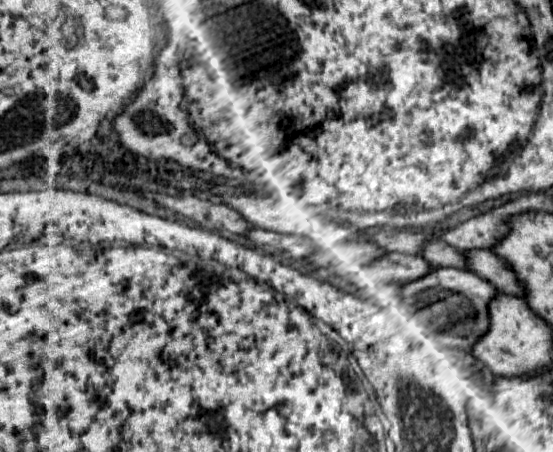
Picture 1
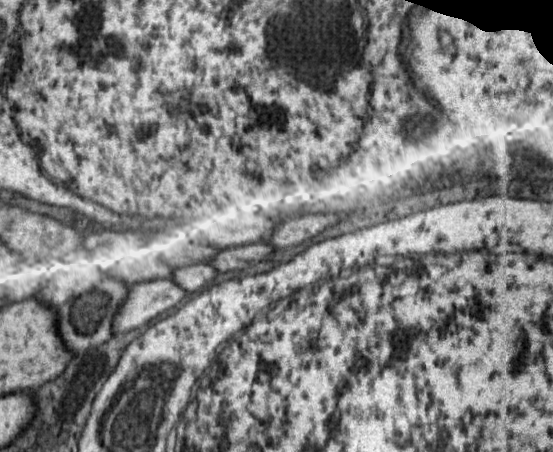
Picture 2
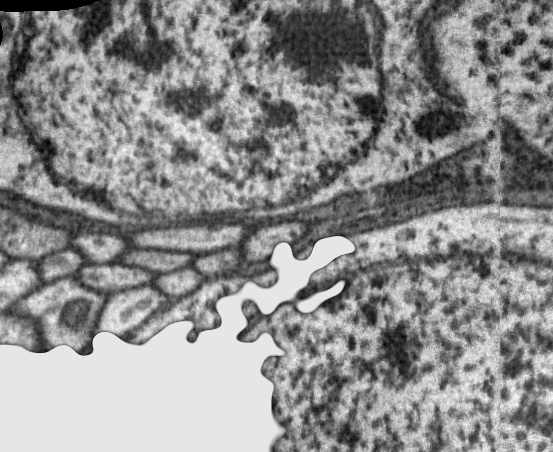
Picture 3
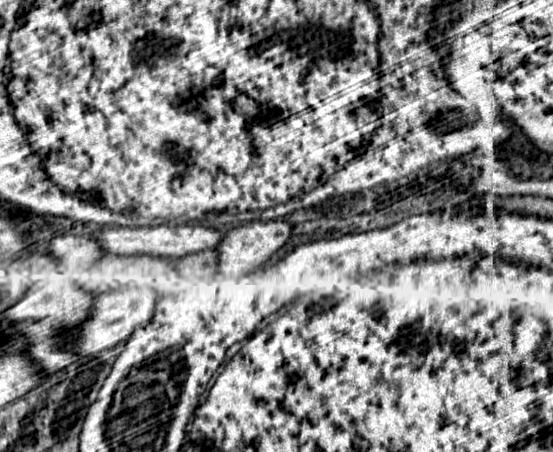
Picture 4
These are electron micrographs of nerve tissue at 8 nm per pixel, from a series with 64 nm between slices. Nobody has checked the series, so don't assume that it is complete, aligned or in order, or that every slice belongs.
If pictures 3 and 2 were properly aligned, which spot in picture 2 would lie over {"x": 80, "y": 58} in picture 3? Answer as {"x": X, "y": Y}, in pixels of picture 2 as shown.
{"x": 74, "y": 60}

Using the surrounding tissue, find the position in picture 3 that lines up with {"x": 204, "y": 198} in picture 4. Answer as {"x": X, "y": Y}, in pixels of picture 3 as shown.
{"x": 211, "y": 199}

